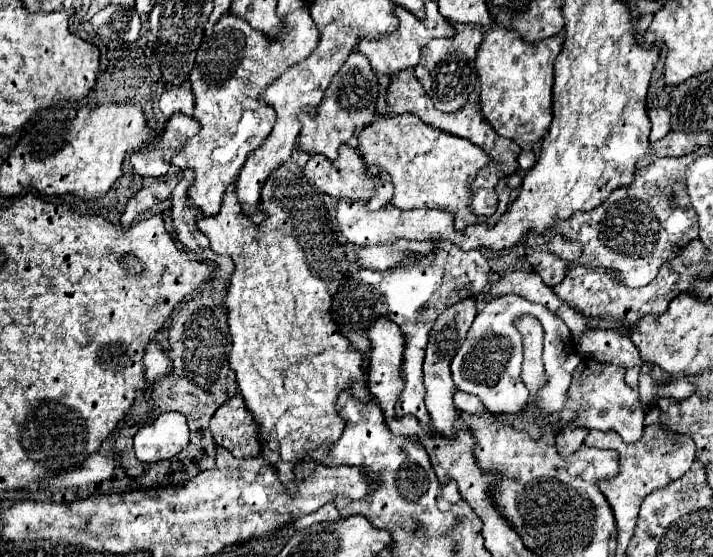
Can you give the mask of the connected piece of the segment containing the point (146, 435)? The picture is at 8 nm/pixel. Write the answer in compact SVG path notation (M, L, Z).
M162 413L154 423L144 425L134 435L134 453L144 463L168 459L189 443L189 427L184 415Z

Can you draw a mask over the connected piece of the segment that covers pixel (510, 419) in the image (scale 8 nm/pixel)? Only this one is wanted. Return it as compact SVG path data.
M584 359L574 375L572 375L572 385L568 391L568 403L560 413L540 413L538 417L528 415L526 409L518 415L500 415L506 419L506 423L512 423L518 429L526 429L534 439L540 435L540 427L546 423L552 423L556 429L564 429L568 423L588 427L588 429L598 429L598 431L608 431L614 429L624 443L634 443L642 437L644 433L644 411L638 401L638 389L632 389L624 381L624 369L614 363L598 363L594 359Z

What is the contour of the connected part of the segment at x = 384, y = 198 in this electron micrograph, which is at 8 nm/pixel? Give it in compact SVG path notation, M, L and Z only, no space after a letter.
M384 181L384 183L378 183L376 187L374 187L374 195L370 197L370 201L366 203L366 207L372 211L378 211L380 207L384 207L390 199L392 199L392 183L390 181Z

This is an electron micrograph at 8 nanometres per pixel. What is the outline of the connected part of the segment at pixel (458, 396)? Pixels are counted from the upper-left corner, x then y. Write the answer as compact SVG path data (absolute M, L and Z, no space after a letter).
M456 391L454 393L454 405L460 409L460 411L466 411L466 413L482 413L486 411L482 407L482 401L476 399L474 395L468 395L464 391Z

